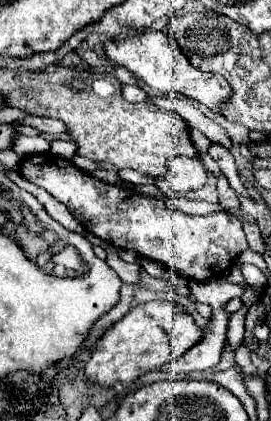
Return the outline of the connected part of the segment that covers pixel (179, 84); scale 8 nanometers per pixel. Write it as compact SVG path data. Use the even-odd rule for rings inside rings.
M166 30L136 32L136 34L130 34L122 42L110 40L104 44L104 52L110 62L128 68L134 76L144 80L150 88L156 88L162 94L190 96L212 110L216 110L222 104L222 100L226 100L232 92L230 84L220 74L206 74L206 72L200 72L198 68L194 68L190 64L190 60L186 60L186 56L182 54L182 50L170 40L170 32L166 32Z

